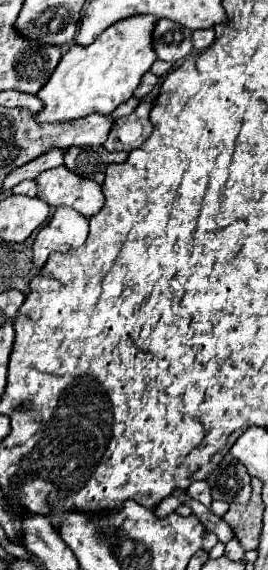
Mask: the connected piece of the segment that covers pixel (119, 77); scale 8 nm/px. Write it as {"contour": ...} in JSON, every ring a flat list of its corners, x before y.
{"contour":[[131,16,109,26,87,48,73,44,61,58,49,82,37,94,43,100,43,110,37,114,37,122,65,122,83,118,89,114,108,115,125,100,129,100,141,82,141,76,157,60,151,46,151,34,157,16]]}

